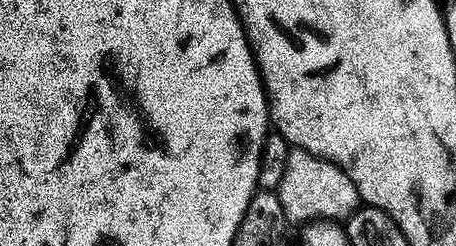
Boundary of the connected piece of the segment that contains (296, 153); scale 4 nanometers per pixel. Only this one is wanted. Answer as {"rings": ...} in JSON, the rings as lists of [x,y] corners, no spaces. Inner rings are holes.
{"rings":[[[292,148],[287,152],[289,154],[284,158],[284,171],[280,174],[278,193],[282,212],[286,212],[289,223],[336,224],[351,218],[356,213],[361,205],[358,188],[354,188],[354,180],[350,180],[350,176],[346,176],[342,168],[338,168],[330,160],[322,160],[305,150]]]}

